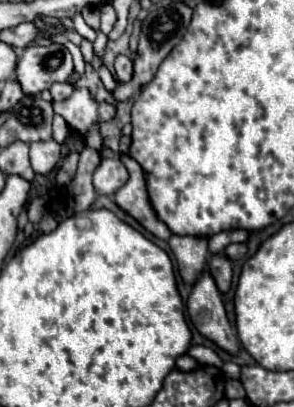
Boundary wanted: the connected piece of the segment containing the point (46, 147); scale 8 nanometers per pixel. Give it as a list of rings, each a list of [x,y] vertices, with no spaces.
[[[54,140],[30,144],[30,164],[36,174],[48,174],[60,160],[60,144]]]

